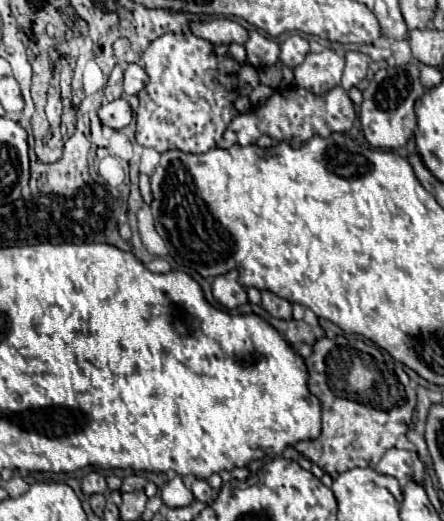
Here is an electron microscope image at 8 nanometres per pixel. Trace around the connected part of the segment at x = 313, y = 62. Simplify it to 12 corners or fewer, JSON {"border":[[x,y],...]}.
{"border":[[307,53],[293,69],[299,87],[323,95],[341,83],[345,57]]}

